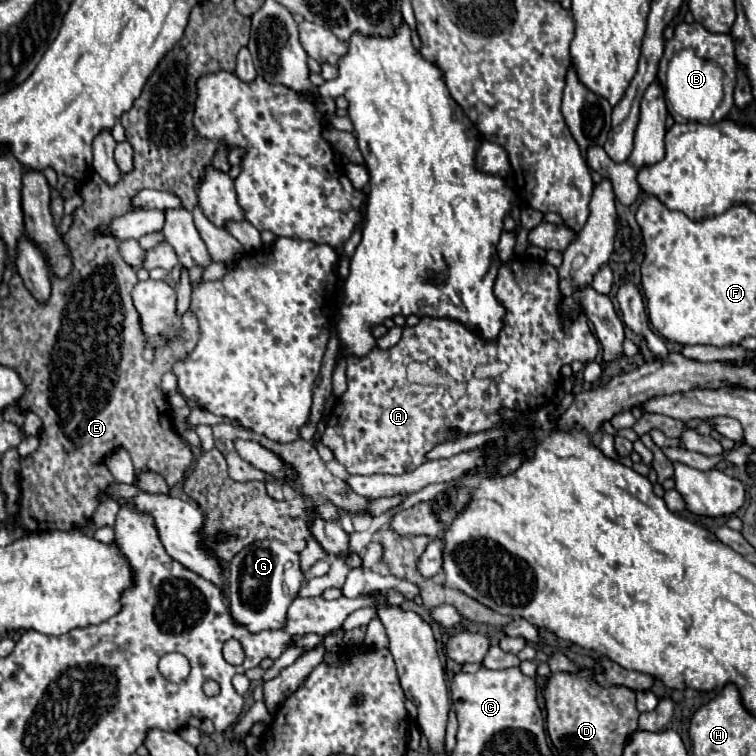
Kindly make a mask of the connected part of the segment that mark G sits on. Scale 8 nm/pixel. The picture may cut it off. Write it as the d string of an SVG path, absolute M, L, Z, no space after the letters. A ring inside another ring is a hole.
M278 540L252 542L240 550L228 566L228 586L230 586L230 612L234 620L246 626L250 632L282 628L286 620L286 610L296 598L304 574L300 572L298 554Z

